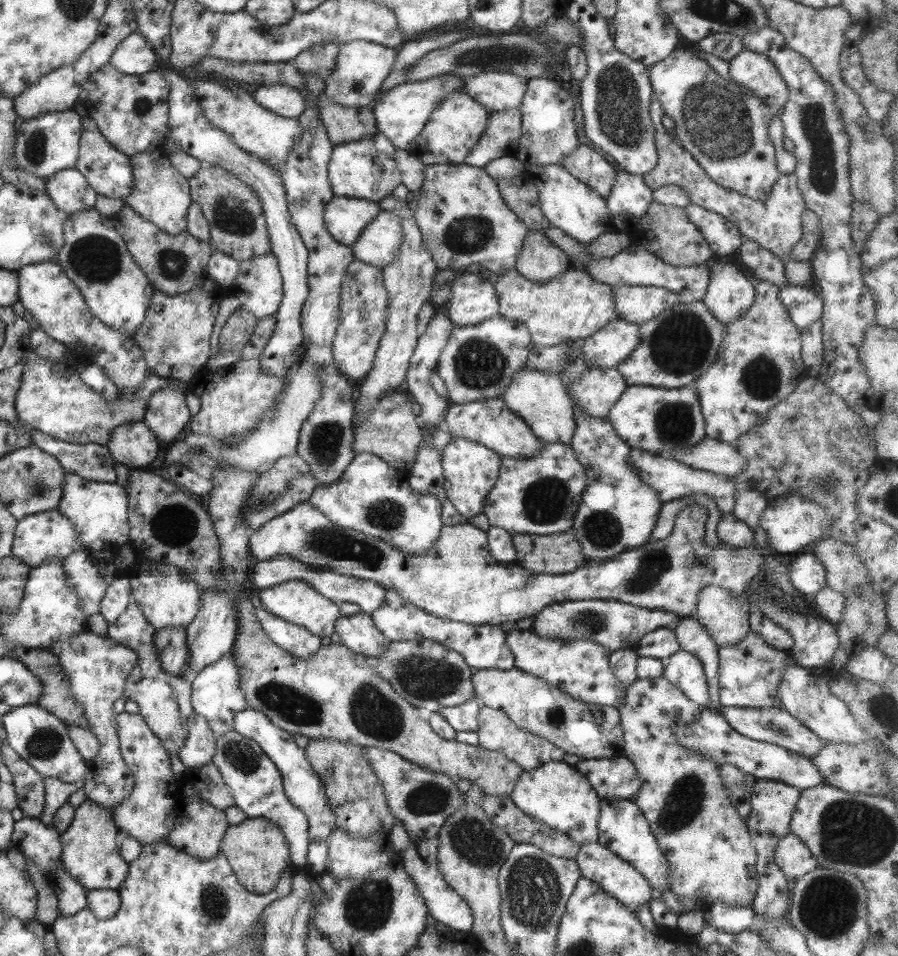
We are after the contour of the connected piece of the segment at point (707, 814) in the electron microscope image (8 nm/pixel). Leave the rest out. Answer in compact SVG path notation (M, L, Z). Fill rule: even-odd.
M664 676L637 678L627 687L624 702L618 708L624 739L622 755L632 761L642 783L640 792L632 801L642 810L652 836L659 842L660 850L669 862L669 876L665 879L665 886L653 890L652 900L664 902L668 910L678 915L694 910L706 913L718 901L732 907L744 907L752 905L757 897L757 853L747 823L740 818L728 797L728 790L724 789L718 765L695 750L680 746L673 738L678 726L685 729L699 717L701 708Z

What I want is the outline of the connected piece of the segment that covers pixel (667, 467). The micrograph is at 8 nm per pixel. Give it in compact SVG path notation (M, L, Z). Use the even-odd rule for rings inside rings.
M632 448L629 454L629 461L637 475L647 482L660 497L663 503L674 501L685 496L694 496L695 494L706 494L714 499L721 514L732 513L735 509L737 493L739 488L735 485L737 482L733 477L727 477L721 474L698 470L691 466L686 466L670 456L656 455L637 448Z

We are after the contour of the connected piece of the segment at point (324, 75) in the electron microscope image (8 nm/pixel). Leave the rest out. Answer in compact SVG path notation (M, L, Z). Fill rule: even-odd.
M338 41L323 42L301 52L292 63L301 74L311 74L326 80L336 66L337 56L340 50Z

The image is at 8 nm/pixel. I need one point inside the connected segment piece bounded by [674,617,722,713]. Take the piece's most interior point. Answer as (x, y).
(692, 636)

